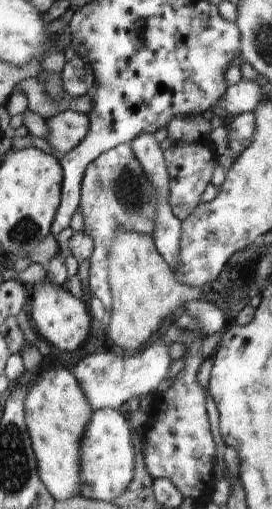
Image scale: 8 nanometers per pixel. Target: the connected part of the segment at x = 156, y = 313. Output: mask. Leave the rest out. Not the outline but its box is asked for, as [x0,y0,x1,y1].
[108,230,202,349]

